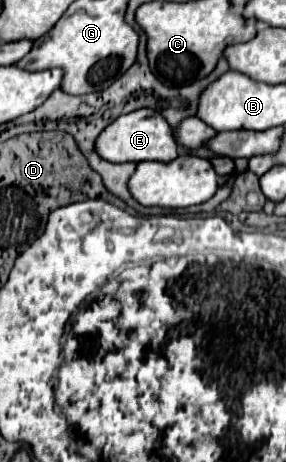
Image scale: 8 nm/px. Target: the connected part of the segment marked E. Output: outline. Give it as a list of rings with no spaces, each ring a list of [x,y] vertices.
[[[138,109],[126,115],[116,117],[96,139],[94,149],[100,157],[110,163],[138,163],[138,161],[162,161],[168,163],[178,157],[178,145],[172,137],[172,127],[164,121],[158,111],[152,109]]]

